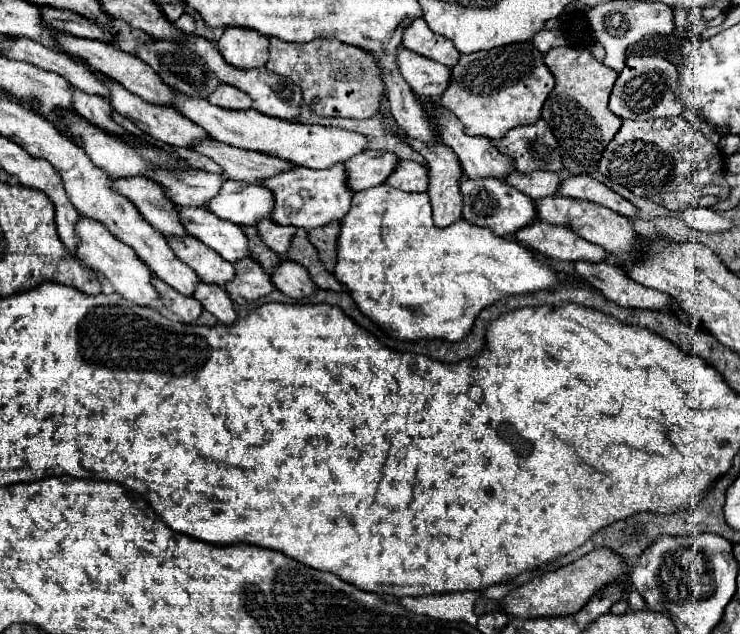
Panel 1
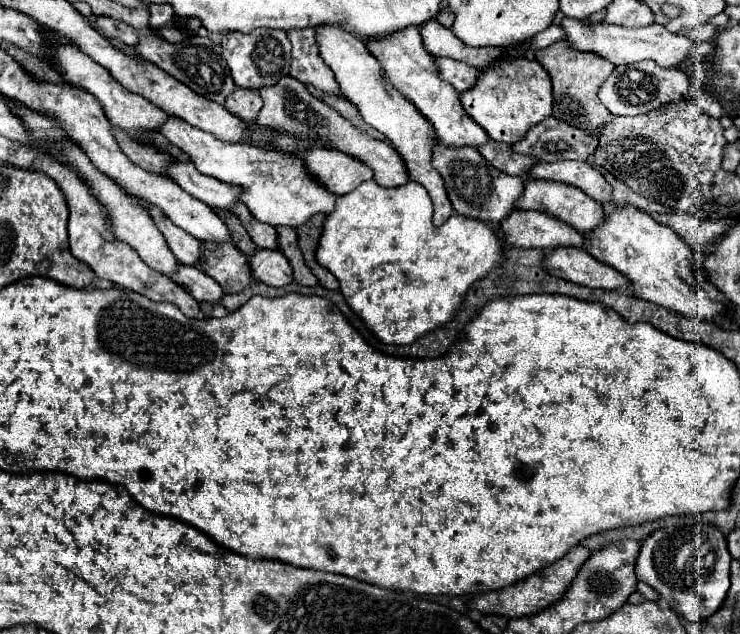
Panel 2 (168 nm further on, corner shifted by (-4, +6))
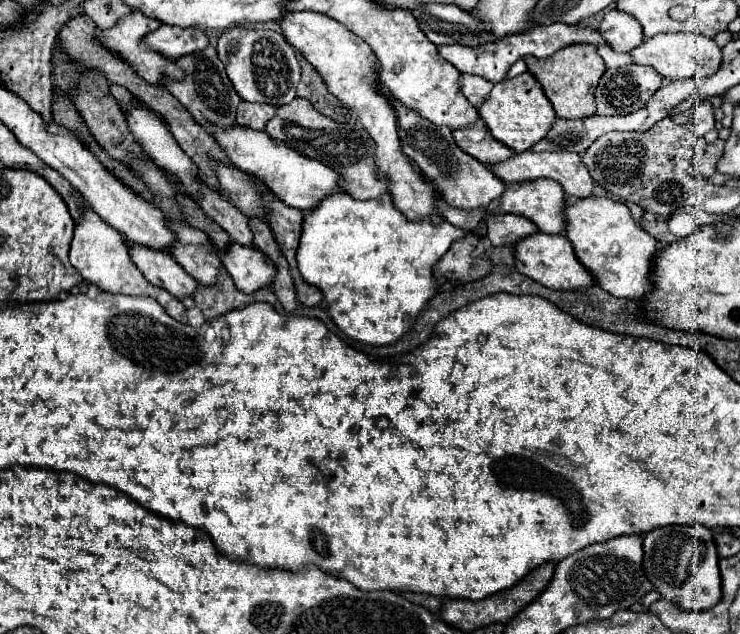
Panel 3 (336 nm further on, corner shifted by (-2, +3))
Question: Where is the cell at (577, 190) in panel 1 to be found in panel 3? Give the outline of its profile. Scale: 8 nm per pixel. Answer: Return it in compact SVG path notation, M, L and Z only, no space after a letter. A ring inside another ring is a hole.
M535 150L521 152L521 154L515 154L513 158L507 158L505 162L489 166L489 170L505 184L527 182L527 180L537 180L537 178L551 178L563 186L563 192L569 198L585 198L593 190L593 180L589 176L589 170L581 162L581 156L575 152L567 152L567 150L565 152L535 152Z

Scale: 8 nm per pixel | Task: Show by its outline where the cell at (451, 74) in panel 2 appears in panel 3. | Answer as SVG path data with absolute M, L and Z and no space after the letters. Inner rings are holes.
M463 74L461 76L461 90L465 94L465 98L473 104L473 106L479 106L481 102L485 102L489 98L489 92L491 92L493 84L485 78L479 78L479 76L471 76L471 74Z

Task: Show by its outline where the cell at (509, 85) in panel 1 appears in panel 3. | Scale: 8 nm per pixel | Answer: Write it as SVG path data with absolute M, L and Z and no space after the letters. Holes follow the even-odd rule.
M529 72L495 84L491 96L481 106L477 106L477 112L485 120L493 138L509 146L515 154L531 150L541 138L545 138L545 134L551 130L557 118L553 106L547 102L547 96L543 94L543 88Z

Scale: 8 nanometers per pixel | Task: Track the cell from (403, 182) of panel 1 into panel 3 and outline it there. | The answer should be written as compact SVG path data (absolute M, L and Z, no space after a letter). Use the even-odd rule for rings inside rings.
M295 98L293 102L289 102L277 110L277 114L267 122L265 132L273 140L287 142L289 148L299 150L299 154L305 154L313 160L329 164L341 176L341 180L339 180L341 190L357 200L371 200L371 198L377 198L387 192L387 182L375 174L373 140L357 122L349 124L349 122L331 120L331 118L319 114L317 110L313 110L313 106L307 100Z

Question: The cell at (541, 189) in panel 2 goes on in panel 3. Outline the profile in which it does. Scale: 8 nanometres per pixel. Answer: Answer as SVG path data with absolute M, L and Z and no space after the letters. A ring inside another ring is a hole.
M539 178L521 184L509 184L497 200L497 212L525 216L545 234L563 234L563 202L565 192L561 186L553 180Z

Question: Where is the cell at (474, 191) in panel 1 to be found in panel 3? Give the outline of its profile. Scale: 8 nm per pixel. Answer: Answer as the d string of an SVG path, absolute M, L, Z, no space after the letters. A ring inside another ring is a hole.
M391 98L391 104L397 114L397 132L403 144L403 152L437 186L439 194L447 204L463 210L475 210L487 208L491 200L501 196L505 184L485 164L473 160L467 152L463 152L455 144L447 126L433 126L431 122L425 122L425 118L421 118L415 110L409 110L407 106L401 106L401 102L395 102L395 98Z

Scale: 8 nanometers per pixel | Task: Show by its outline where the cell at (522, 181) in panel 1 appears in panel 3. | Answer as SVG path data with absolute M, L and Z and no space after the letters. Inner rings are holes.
M481 118L475 124L469 124L461 130L453 130L453 140L461 150L465 150L483 164L497 164L513 156L513 150L509 150L505 144L497 142L489 134Z

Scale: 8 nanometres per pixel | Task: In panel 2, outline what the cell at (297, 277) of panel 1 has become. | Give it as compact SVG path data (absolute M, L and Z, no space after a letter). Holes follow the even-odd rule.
M261 249L251 257L251 269L253 277L261 283L267 283L271 287L285 287L293 283L293 271L287 263L287 257L281 255L281 251Z

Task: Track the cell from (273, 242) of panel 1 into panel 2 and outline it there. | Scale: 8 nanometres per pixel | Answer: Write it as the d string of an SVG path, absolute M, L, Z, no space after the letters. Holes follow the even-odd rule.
M235 203L235 207L233 207L231 211L241 219L241 223L243 223L245 229L249 231L251 239L253 239L261 249L279 249L279 241L277 241L277 231L275 231L275 227L265 225L265 223L259 223L259 221L247 211L247 205L245 205L245 203Z

